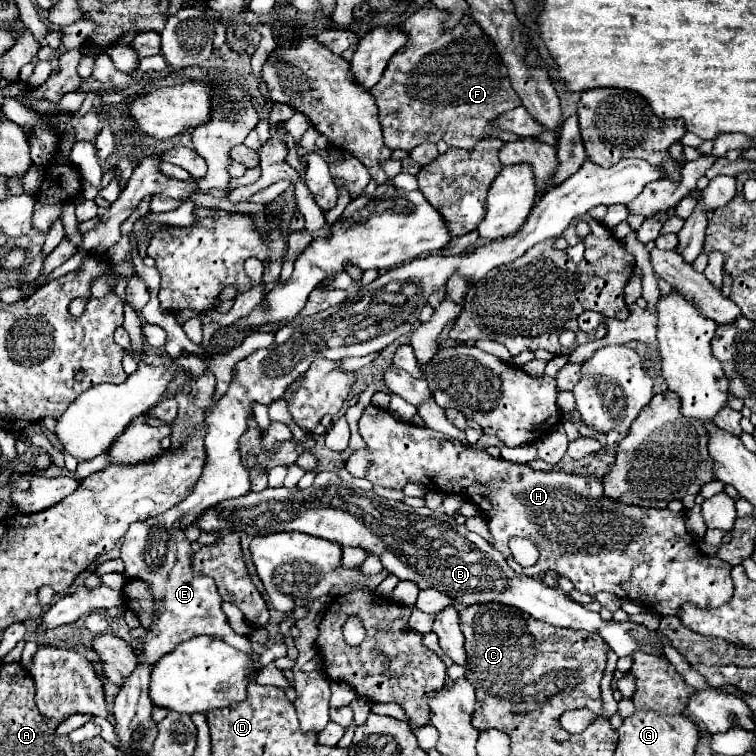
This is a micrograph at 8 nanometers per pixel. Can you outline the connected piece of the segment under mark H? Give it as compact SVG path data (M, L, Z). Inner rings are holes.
M369 404L359 420L359 432L367 446L351 454L345 468L357 476L367 478L373 484L387 486L393 490L403 490L405 484L421 484L427 490L443 492L443 494L461 494L471 504L475 504L487 518L491 518L491 534L495 538L495 550L499 550L507 564L521 572L523 576L537 578L541 572L553 570L561 576L569 578L573 586L589 596L597 592L611 592L619 598L635 600L645 608L655 610L661 616L675 616L683 602L693 602L699 608L715 608L731 600L733 596L733 580L731 580L731 564L719 558L705 556L697 550L697 544L685 528L685 506L683 502L671 502L667 508L641 508L627 506L607 496L599 496L601 478L595 474L579 476L567 474L563 470L531 470L525 464L513 464L501 458L487 454L485 450L467 448L459 440L443 438L439 432L429 428L419 428L415 424L403 422L395 418L391 412ZM511 536L521 536L531 540L539 550L539 560L531 568L521 568L507 546Z

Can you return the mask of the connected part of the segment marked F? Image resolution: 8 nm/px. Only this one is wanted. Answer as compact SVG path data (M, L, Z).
M427 6L409 16L401 24L407 34L405 46L391 56L381 80L371 88L379 108L383 140L391 150L411 152L423 142L437 144L443 140L449 148L471 152L477 140L483 138L499 138L503 142L519 139L513 132L489 128L497 116L521 106L493 42L475 22L467 28L459 24L443 32L445 18L445 12Z

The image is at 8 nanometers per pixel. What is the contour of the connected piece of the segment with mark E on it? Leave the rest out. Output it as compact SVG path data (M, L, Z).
M327 308L303 318L301 322L279 328L275 332L275 342L269 348L257 350L235 364L235 376L229 384L229 390L219 398L219 402L205 418L205 468L201 472L201 480L193 488L193 494L159 516L143 522L133 522L123 536L121 560L125 562L125 574L129 578L145 580L145 584L149 584L149 590L153 592L153 600L157 600L157 616L153 616L149 632L139 638L137 668L129 678L125 678L113 702L113 714L117 720L115 732L121 742L119 748L125 752L147 754L151 748L149 744L153 744L157 736L157 724L151 720L153 704L149 702L147 688L151 666L163 654L171 652L177 644L201 634L219 638L239 652L253 652L249 638L237 634L229 626L221 610L223 600L217 592L215 580L193 570L193 550L191 542L185 538L185 530L193 526L205 510L217 506L223 500L239 498L249 492L249 472L241 464L237 442L247 428L249 416L253 414L253 404L269 406L271 402L275 402L275 398L279 398L293 380L307 372L315 358L323 356L327 360L341 360L347 356L367 356L371 352L381 352L391 344L385 342L385 336L381 336L381 332L337 332L331 326L335 326L335 322L331 322L331 308Z

